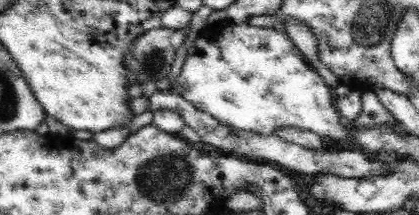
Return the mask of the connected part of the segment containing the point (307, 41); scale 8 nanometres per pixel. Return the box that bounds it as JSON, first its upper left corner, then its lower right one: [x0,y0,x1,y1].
[286,22,340,88]

